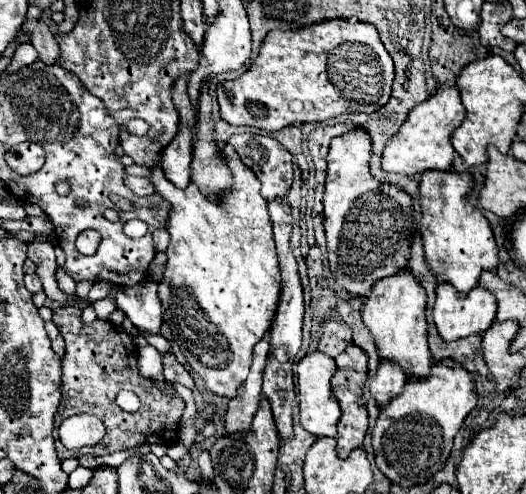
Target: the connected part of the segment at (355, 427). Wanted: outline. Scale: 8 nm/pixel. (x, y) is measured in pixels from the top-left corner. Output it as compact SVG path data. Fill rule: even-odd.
M350 344L338 358L336 358L336 372L332 376L332 392L338 398L338 404L342 408L342 418L338 422L338 456L346 458L354 448L362 446L362 440L366 436L368 430L368 414L366 414L366 406L362 404L362 394L364 394L364 384L368 380L368 356L362 348Z

